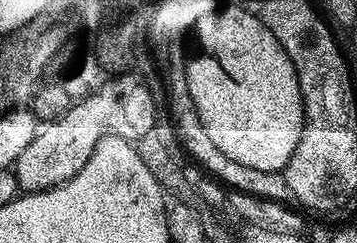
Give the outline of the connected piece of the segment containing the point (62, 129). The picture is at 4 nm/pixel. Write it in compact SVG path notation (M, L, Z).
M118 75L110 80L114 81L108 82L99 93L94 93L83 101L75 100L71 104L68 115L59 121L47 124L23 155L17 159L16 176L19 190L23 194L47 193L50 189L59 189L62 185L67 185L92 159L98 150L98 145L108 137L119 137L125 141L137 143L142 136L152 130L156 122L156 116L154 116L156 97L151 93L150 88L141 79L129 75Z

